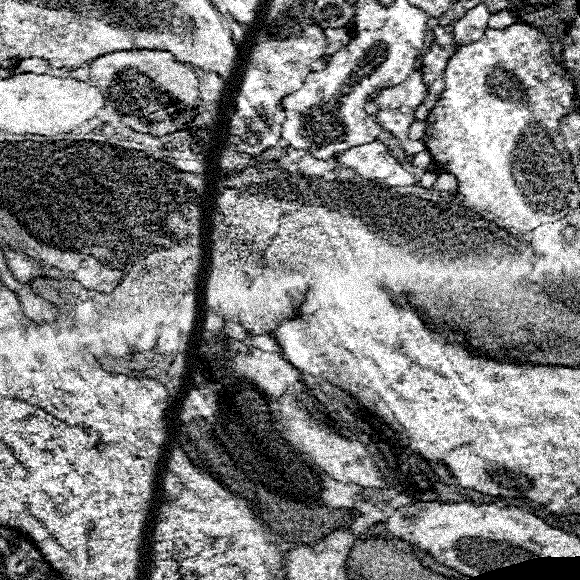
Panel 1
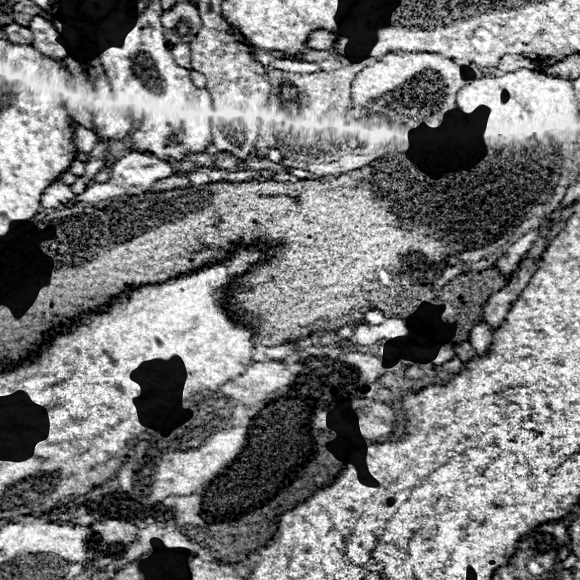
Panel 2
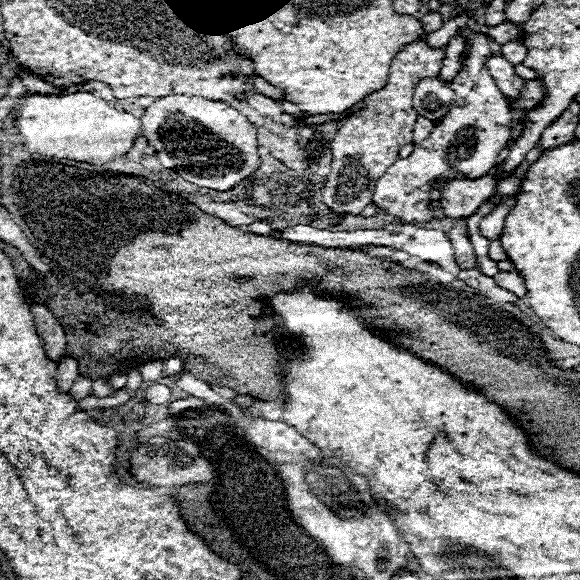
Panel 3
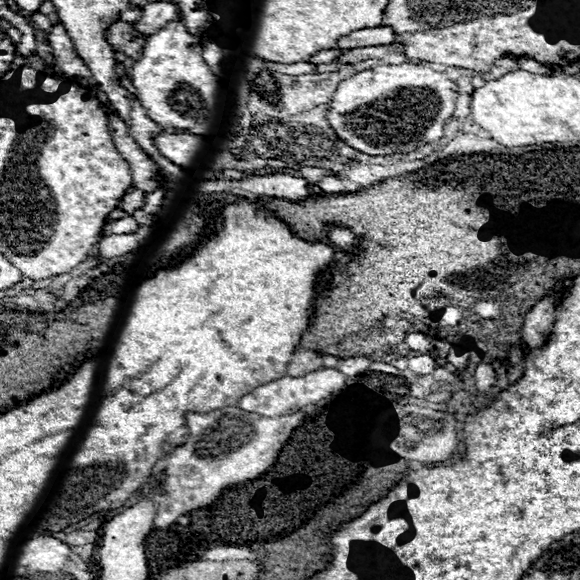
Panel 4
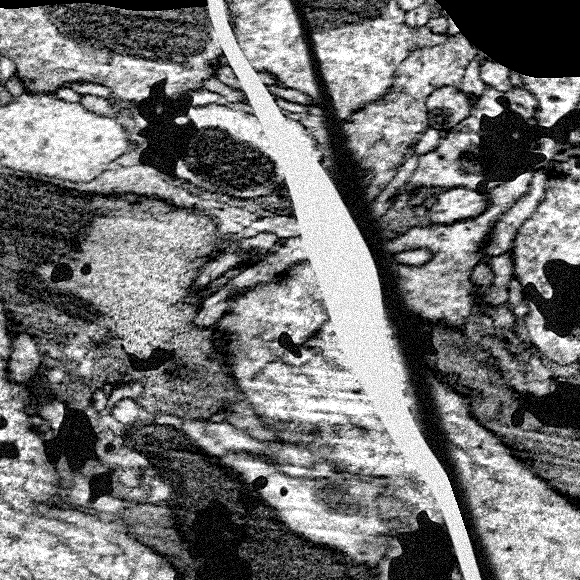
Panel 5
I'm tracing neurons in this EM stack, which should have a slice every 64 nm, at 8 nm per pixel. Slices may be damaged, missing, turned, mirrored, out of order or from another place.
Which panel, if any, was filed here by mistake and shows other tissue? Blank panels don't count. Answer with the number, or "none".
none

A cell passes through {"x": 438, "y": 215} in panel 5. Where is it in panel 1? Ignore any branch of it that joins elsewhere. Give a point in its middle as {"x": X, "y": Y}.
{"x": 397, "y": 106}

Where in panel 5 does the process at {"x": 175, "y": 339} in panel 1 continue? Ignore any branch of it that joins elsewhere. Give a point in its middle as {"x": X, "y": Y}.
{"x": 126, "y": 411}

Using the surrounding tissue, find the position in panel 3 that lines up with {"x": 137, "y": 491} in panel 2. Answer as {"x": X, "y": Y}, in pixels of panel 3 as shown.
{"x": 388, "y": 566}

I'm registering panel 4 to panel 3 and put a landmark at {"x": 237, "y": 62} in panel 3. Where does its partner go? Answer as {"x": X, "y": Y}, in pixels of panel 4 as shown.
{"x": 369, "y": 22}

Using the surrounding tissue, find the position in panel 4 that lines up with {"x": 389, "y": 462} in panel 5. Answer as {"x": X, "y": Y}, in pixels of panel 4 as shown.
{"x": 185, "y": 397}

